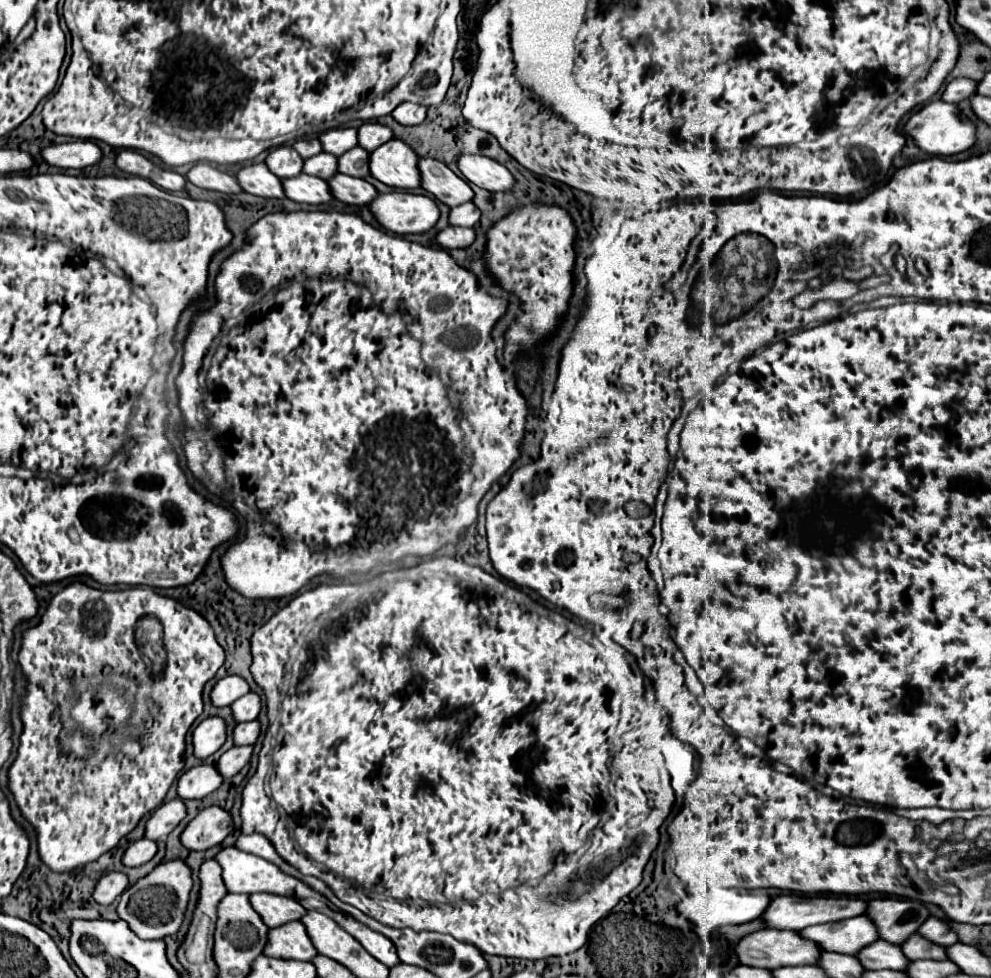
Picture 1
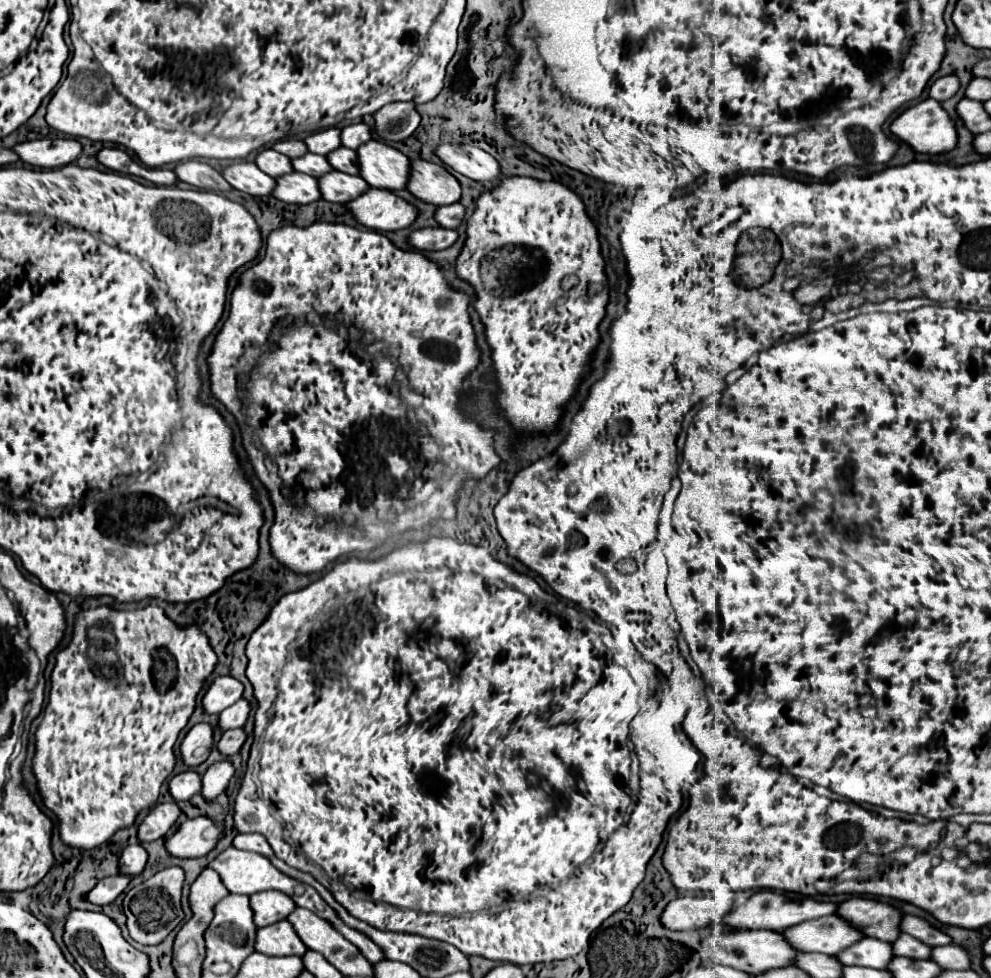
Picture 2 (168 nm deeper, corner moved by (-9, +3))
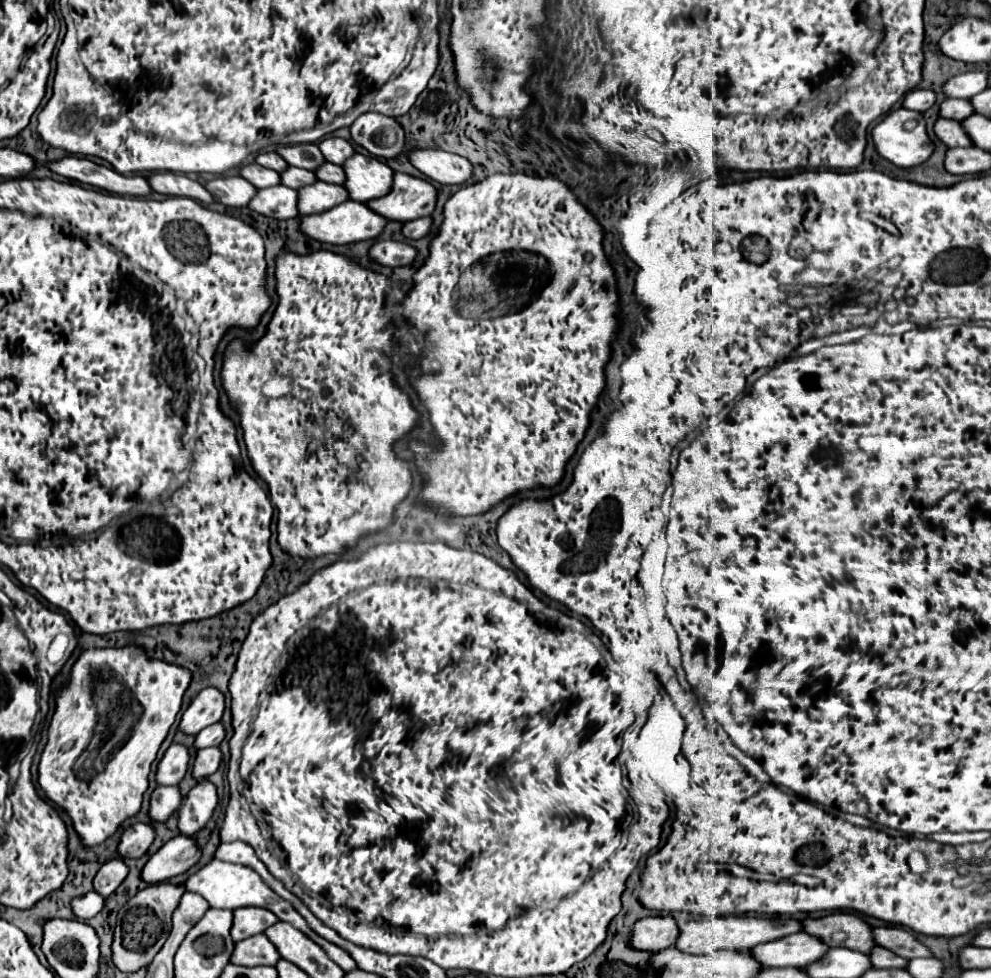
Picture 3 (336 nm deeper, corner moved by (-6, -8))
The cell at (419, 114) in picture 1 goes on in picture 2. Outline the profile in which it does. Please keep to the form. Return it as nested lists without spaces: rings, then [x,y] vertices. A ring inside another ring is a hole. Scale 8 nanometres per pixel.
[[[392,102],[374,112],[374,134],[386,142],[402,142],[414,134],[420,116],[410,102]]]

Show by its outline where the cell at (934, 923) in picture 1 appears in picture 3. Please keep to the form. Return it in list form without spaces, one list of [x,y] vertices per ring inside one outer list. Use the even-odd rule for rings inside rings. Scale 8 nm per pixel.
[[[877,927],[873,929],[875,943],[891,949],[893,953],[905,957],[905,959],[915,959],[915,957],[931,957],[933,953],[915,939],[915,935],[907,929],[901,927]]]

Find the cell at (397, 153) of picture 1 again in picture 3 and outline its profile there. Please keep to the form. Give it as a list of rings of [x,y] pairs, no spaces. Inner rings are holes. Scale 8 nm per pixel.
[[[355,153],[343,165],[347,175],[347,191],[353,201],[371,201],[385,197],[393,189],[393,169],[371,155]]]

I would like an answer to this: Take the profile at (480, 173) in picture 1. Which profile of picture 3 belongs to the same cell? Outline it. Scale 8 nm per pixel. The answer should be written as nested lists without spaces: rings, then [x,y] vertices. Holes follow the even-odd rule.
[[[417,149],[409,161],[433,181],[443,185],[463,185],[473,177],[473,165],[465,157],[439,149]]]

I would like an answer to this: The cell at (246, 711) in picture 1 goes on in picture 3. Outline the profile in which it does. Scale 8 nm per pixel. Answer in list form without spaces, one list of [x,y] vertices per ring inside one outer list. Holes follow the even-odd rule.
[[[213,723],[211,727],[199,731],[199,735],[195,739],[195,747],[203,749],[203,747],[221,745],[223,739],[225,739],[225,727],[223,727],[223,723]]]

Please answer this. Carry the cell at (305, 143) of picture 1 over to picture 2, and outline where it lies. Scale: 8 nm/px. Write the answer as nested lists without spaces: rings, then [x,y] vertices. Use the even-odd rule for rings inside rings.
[[[296,138],[276,142],[272,148],[274,148],[276,152],[280,152],[280,154],[288,156],[288,158],[298,158],[298,156],[304,156],[304,154],[308,152],[308,150],[306,150],[306,146],[302,144],[302,140],[296,140]]]

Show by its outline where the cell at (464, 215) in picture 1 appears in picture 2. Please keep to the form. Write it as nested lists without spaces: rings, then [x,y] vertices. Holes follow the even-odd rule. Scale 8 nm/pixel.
[[[448,204],[448,206],[440,206],[434,212],[434,220],[442,226],[442,228],[456,228],[464,218],[464,206],[462,204]]]

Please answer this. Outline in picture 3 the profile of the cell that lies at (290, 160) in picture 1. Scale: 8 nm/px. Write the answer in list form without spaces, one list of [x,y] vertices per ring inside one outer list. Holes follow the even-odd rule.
[[[257,163],[245,165],[241,169],[241,177],[245,177],[257,189],[265,189],[265,187],[273,187],[273,185],[279,185],[281,183],[279,173],[275,173],[273,169],[265,169],[265,167],[257,165]]]

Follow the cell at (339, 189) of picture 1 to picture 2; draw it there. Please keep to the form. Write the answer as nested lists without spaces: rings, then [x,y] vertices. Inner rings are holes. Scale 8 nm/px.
[[[332,170],[318,178],[318,188],[326,202],[346,204],[368,190],[368,184],[360,176],[350,176],[338,170]]]

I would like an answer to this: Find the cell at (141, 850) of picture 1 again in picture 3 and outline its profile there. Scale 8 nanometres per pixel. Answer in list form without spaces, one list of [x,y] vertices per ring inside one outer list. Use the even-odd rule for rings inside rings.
[[[111,859],[111,861],[107,861],[107,863],[97,871],[97,875],[95,875],[95,881],[93,881],[95,891],[99,891],[103,897],[113,895],[113,893],[117,891],[117,887],[125,881],[127,873],[129,873],[129,867],[125,865],[125,861],[121,861],[121,859]]]

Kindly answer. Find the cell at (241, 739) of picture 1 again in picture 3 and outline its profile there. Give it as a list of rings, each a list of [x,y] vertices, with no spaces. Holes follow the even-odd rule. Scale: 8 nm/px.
[[[207,747],[207,749],[199,749],[197,759],[193,763],[193,777],[197,781],[209,777],[211,773],[215,773],[219,769],[219,763],[223,759],[223,753],[219,747]]]

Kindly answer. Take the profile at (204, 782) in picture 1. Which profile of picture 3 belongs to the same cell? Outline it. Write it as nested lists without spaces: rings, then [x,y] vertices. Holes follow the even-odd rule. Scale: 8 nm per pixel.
[[[171,785],[157,787],[151,793],[149,815],[155,821],[167,821],[169,815],[181,807],[181,803],[183,803],[183,795],[181,795],[179,787],[171,787]]]

